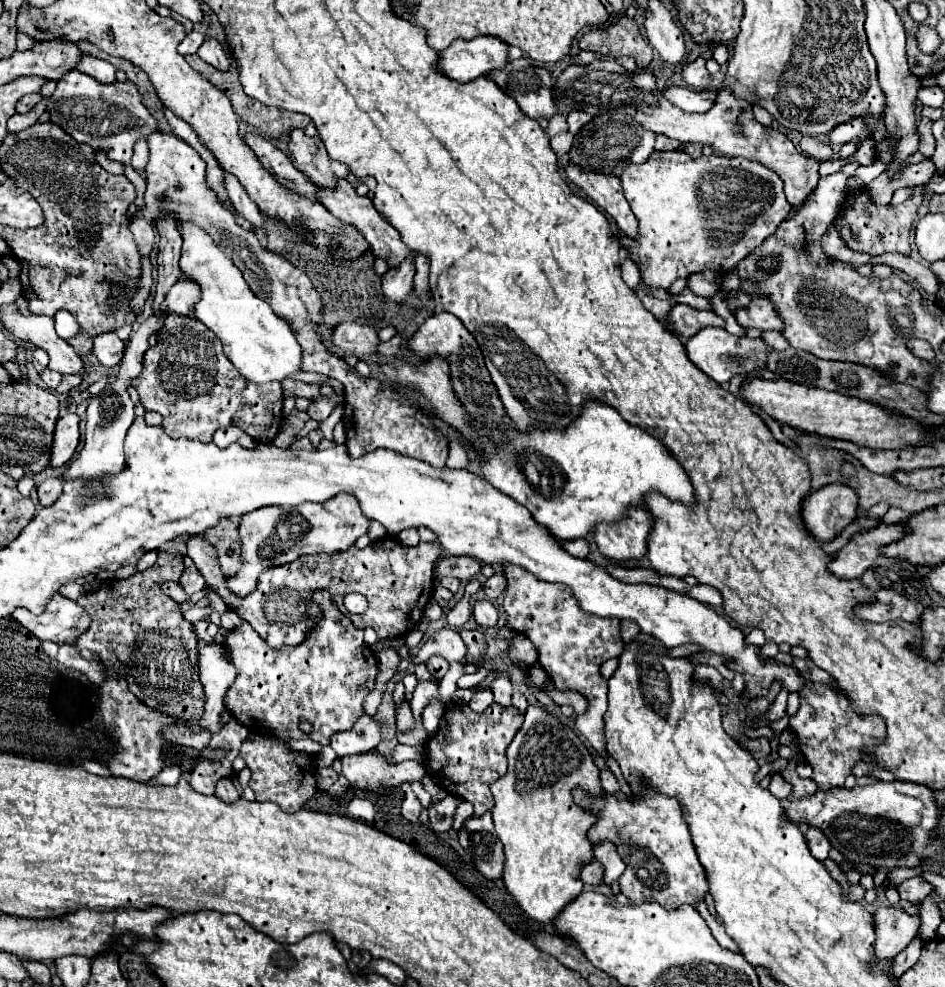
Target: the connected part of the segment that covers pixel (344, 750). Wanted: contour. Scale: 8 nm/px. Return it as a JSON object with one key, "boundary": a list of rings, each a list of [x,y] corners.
{"boundary":[[[362,716],[350,730],[334,734],[330,746],[342,756],[372,752],[380,742],[380,724],[372,716]]]}

